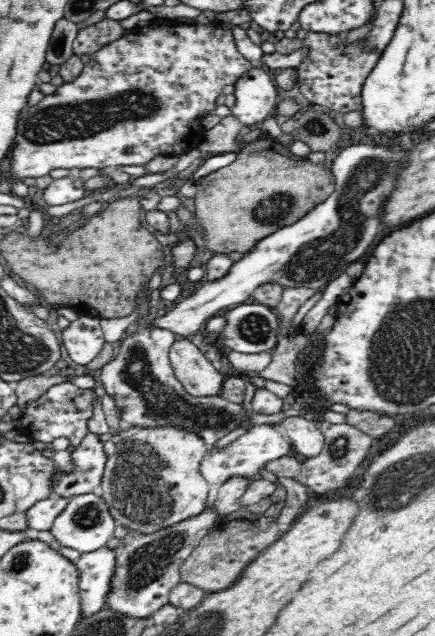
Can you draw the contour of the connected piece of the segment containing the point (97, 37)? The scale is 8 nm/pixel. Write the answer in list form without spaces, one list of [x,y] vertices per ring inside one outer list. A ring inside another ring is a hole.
[[[105,16],[101,21],[79,30],[78,36],[73,42],[74,55],[80,57],[93,55],[107,44],[123,38],[124,31],[119,20],[111,20]]]

